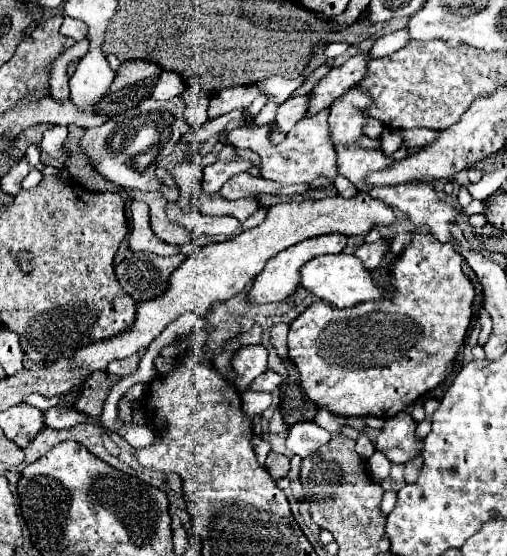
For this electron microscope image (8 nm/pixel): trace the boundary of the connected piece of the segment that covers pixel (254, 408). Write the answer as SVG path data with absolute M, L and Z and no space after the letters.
M245 390L241 394L241 400L243 400L243 412L249 416L249 418L255 418L259 416L263 410L269 408L271 404L271 394L269 392L255 392L255 390Z

